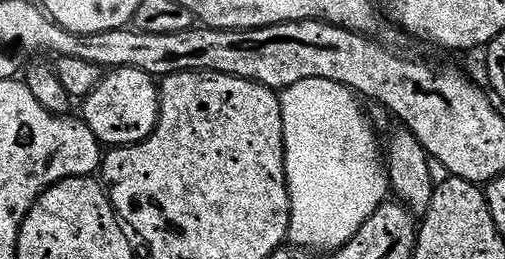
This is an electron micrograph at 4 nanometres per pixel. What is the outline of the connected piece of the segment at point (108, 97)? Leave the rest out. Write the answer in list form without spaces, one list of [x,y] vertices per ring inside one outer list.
[[[131,65],[122,67],[124,68],[113,79],[105,78],[92,94],[83,100],[83,122],[87,123],[96,140],[109,148],[141,143],[156,128],[158,118],[158,91],[154,86],[153,76]]]

